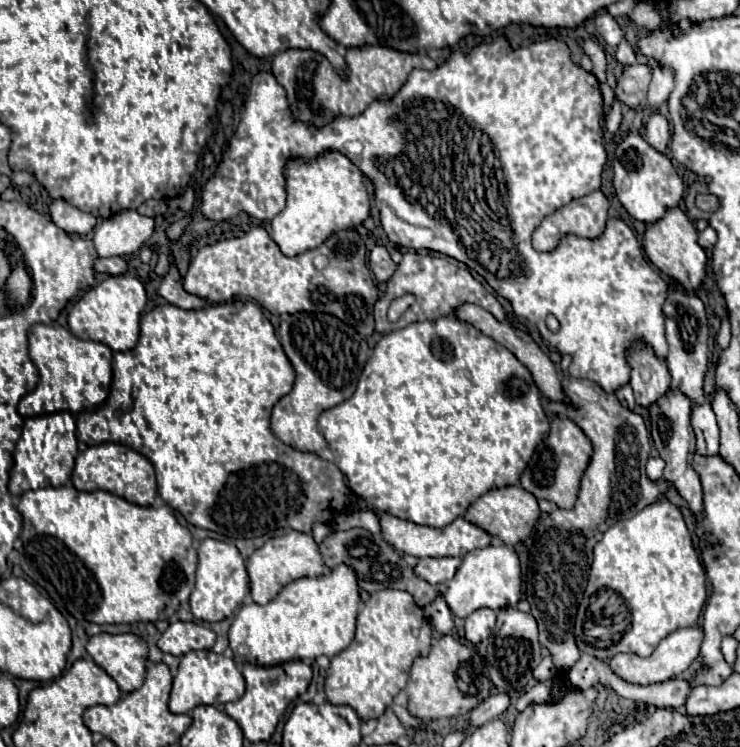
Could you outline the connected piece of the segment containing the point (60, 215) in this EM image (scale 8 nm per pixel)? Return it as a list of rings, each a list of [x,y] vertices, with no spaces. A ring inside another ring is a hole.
[[[62,199],[52,201],[50,215],[52,215],[52,221],[70,235],[86,237],[94,231],[94,225],[96,225],[96,217],[72,207],[70,203],[66,203]]]

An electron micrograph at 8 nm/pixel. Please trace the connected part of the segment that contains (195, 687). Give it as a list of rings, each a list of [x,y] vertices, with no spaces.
[[[190,651],[182,655],[178,673],[172,681],[170,691],[170,711],[172,713],[190,713],[196,705],[212,705],[220,707],[228,701],[238,701],[244,695],[244,677],[238,671],[236,663],[224,655],[216,655],[214,651]]]

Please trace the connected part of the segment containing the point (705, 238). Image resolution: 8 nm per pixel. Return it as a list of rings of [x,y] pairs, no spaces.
[[[706,227],[700,235],[698,235],[698,245],[706,251],[710,251],[716,245],[716,231],[712,227]]]

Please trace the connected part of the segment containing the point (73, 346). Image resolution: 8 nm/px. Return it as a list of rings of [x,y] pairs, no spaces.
[[[36,323],[28,329],[28,347],[40,381],[38,387],[18,403],[18,413],[22,417],[48,415],[56,411],[92,411],[94,407],[102,405],[102,401],[106,401],[112,381],[112,349],[108,345],[78,339],[60,325]]]

